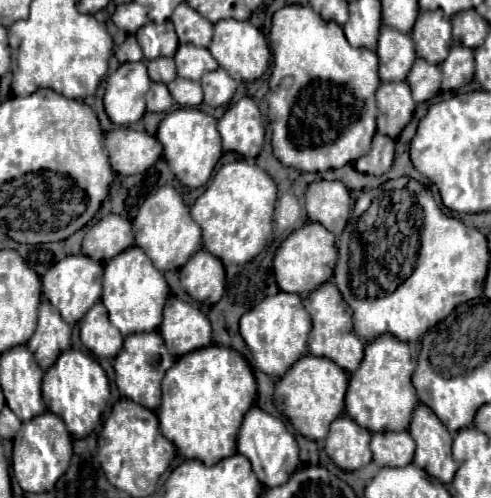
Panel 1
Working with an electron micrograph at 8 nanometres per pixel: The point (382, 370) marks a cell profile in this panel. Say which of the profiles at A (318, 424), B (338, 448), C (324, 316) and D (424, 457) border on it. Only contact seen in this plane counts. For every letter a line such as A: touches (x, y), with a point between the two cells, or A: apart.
A: touches (346, 393)
B: touches (356, 423)
C: touches (361, 360)
D: touches (411, 416)

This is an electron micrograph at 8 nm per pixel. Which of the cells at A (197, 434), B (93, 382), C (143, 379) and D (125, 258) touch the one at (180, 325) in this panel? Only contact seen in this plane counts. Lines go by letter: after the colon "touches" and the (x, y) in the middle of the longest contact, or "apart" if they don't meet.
A: touches (193, 350)
B: apart
C: touches (166, 345)
D: touches (162, 312)

